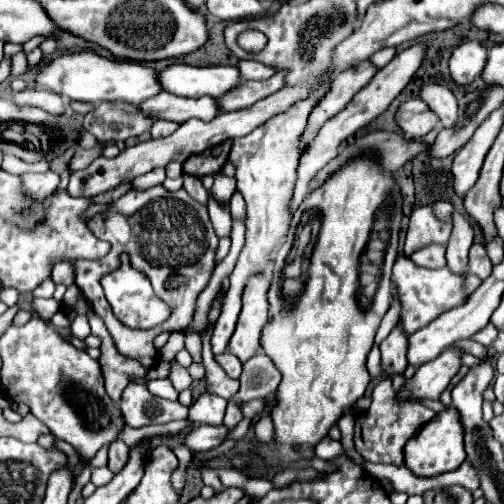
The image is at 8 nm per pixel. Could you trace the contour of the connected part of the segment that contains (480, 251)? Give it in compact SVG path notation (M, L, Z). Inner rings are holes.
M474 243L474 245L470 247L468 271L470 271L470 273L474 273L474 275L478 275L480 279L486 279L486 277L490 275L490 271L492 271L492 261L490 261L490 257L488 257L488 253L486 253L484 245Z

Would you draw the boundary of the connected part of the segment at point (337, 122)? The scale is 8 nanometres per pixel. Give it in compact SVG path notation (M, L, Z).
M418 43L418 45L412 45L408 49L404 49L402 53L398 53L386 67L382 67L378 71L378 75L374 75L374 79L362 89L358 91L352 101L340 111L336 113L332 119L328 119L328 123L324 123L320 127L320 131L316 133L316 139L312 139L312 143L308 145L308 149L302 153L302 159L300 159L300 165L296 169L296 183L294 183L294 193L292 193L292 209L296 209L296 205L302 203L302 199L308 195L310 191L310 183L312 179L316 177L316 171L324 169L336 155L338 155L338 145L352 137L358 129L366 127L372 119L376 119L382 111L388 109L388 105L396 99L396 95L408 85L408 81L412 79L412 75L416 73L416 69L420 67L422 63L422 57L424 57L424 51L426 51L426 45L424 43Z

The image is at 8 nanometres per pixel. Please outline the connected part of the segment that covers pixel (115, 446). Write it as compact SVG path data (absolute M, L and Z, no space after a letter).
M114 441L108 449L108 469L112 473L118 473L128 463L128 455L130 455L130 445L126 445L124 441Z

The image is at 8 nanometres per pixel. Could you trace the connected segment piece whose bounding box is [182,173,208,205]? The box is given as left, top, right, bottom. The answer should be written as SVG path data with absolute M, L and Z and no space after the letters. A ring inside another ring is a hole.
M184 173L184 175L182 175L182 179L184 179L184 189L188 191L188 195L190 195L192 199L196 199L196 201L200 201L200 203L204 203L204 205L206 205L208 193L206 193L206 189L202 187L200 179L196 179L194 175L188 175L188 173Z

